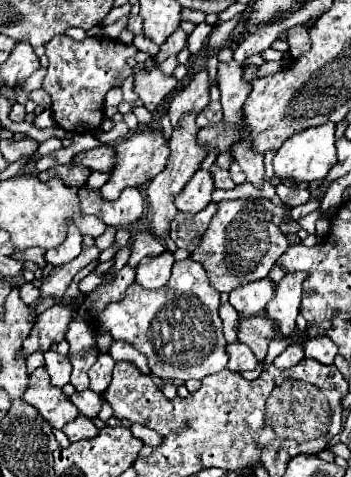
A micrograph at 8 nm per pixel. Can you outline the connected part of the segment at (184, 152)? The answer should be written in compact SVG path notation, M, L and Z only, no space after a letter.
M185 115L179 123L179 127L173 131L171 139L169 139L169 149L171 149L171 155L169 155L169 163L167 167L149 183L147 187L147 203L149 203L149 209L147 209L147 221L151 225L151 233L157 235L161 241L165 239L165 233L171 231L171 221L175 219L175 215L179 213L179 209L175 207L175 197L177 193L185 187L185 183L193 177L193 173L199 169L201 161L205 159L205 149L197 145L197 123L195 123L195 115Z

